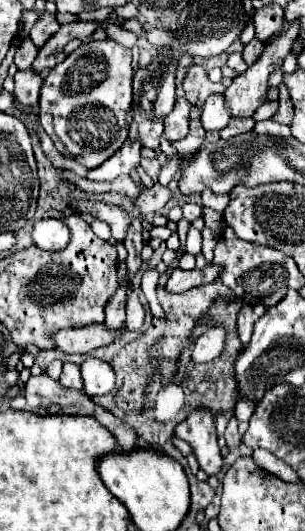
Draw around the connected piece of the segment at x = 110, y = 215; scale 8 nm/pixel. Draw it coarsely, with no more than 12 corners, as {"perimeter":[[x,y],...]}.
{"perimeter":[[71,200],[71,208],[103,220],[121,244],[131,222],[126,210],[97,200]]}

